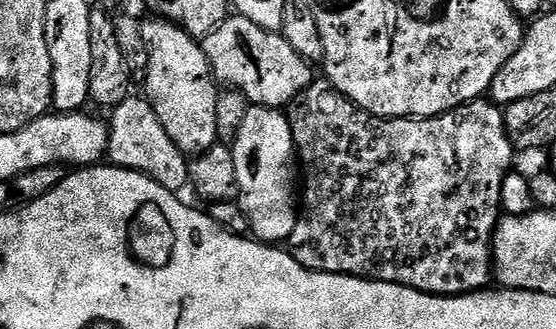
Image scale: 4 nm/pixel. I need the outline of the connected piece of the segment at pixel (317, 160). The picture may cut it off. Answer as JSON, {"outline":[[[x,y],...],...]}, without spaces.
{"outline":[[[313,81],[286,107],[298,162],[302,167],[302,205],[298,210],[294,232],[286,243],[292,258],[307,270],[317,270],[323,274],[345,274],[351,278],[369,278],[371,282],[389,282],[427,294],[455,296],[475,294],[477,290],[485,289],[494,278],[494,235],[496,223],[502,217],[500,201],[504,177],[513,169],[512,146],[514,150],[513,139],[512,142],[508,139],[508,130],[504,127],[503,112],[488,101],[467,102],[465,106],[459,106],[448,114],[439,114],[437,118],[375,118],[342,96],[342,92],[338,92],[332,82]]]}

